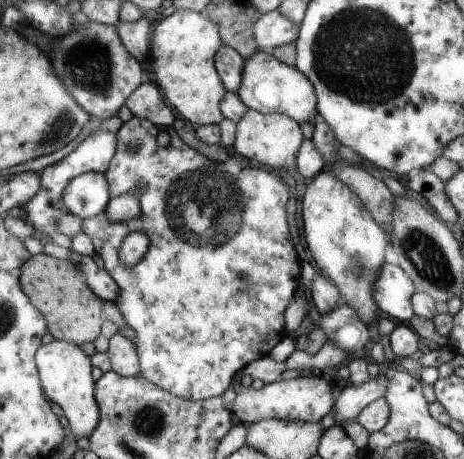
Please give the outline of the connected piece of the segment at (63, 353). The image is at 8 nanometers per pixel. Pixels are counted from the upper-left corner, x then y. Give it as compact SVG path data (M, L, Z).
M54 340L48 345L41 345L35 355L39 369L39 379L44 395L64 410L68 426L76 440L90 437L99 426L100 416L98 401L94 401L94 377L90 357L80 349L79 345L68 341Z

